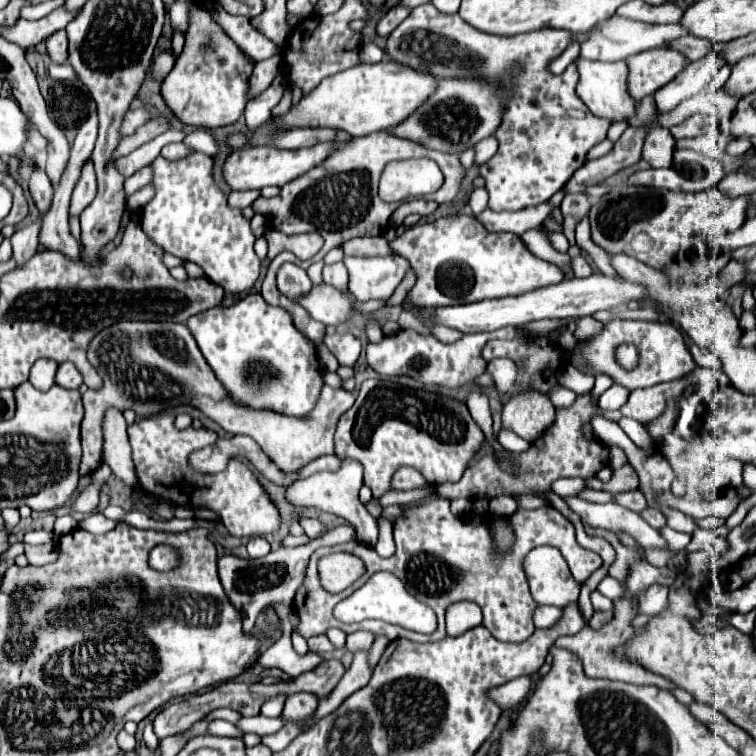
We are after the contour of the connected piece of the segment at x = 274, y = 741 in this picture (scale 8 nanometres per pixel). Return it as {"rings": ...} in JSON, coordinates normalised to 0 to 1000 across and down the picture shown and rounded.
{"rings":[[[396,954],[393,956],[385,956],[385,962],[374,962],[369,970],[364,970],[364,972],[353,972],[353,975],[348,975],[348,985],[353,985],[361,996],[364,993],[372,993],[372,991],[377,991],[393,972],[398,972],[401,967],[398,967],[398,959],[396,959]]]}

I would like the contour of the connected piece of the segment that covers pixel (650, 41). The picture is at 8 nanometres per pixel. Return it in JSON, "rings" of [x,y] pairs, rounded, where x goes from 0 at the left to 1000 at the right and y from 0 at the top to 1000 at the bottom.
{"rings":[[[819,20],[806,22],[800,30],[792,30],[787,36],[787,44],[769,60],[769,75],[774,78],[790,78],[790,81],[819,81],[829,78],[832,73],[866,65],[866,62],[880,62],[885,54],[909,46],[901,33],[861,33],[861,30],[848,30],[848,28],[835,28],[824,25]]]}

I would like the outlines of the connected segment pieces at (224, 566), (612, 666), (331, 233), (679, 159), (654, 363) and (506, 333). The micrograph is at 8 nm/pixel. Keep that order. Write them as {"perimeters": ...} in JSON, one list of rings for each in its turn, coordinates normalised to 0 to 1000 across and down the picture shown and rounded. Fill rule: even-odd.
{"perimeters":[[[[451,694],[442,698],[440,702],[419,710],[419,713],[411,713],[403,721],[385,724],[385,726],[377,726],[377,724],[364,726],[364,729],[358,729],[348,739],[319,739],[319,737],[311,737],[311,734],[292,737],[287,742],[290,769],[292,769],[292,774],[295,774],[303,795],[321,813],[321,835],[329,837],[335,832],[340,813],[353,800],[364,800],[364,798],[380,798],[380,800],[385,800],[388,798],[390,782],[398,774],[398,769],[401,769],[409,737],[411,737],[411,731],[419,724],[425,724],[425,721],[446,721],[446,718],[456,718],[456,716],[466,714],[472,714],[468,698],[464,694]]],[[[827,790],[827,792],[819,792],[813,795],[813,803],[811,803],[811,819],[806,824],[800,824],[792,835],[782,832],[782,829],[774,829],[769,832],[766,837],[761,840],[747,840],[747,843],[739,843],[734,848],[737,856],[742,858],[753,858],[753,861],[761,861],[761,866],[766,866],[766,872],[771,874],[771,882],[774,882],[774,890],[779,896],[803,896],[803,898],[816,898],[816,901],[832,901],[832,903],[840,903],[840,906],[869,906],[874,911],[888,911],[893,909],[888,901],[877,898],[877,896],[869,896],[866,890],[858,890],[856,885],[845,882],[845,880],[837,880],[835,874],[821,874],[816,869],[808,869],[808,861],[811,856],[821,853],[824,848],[829,848],[835,840],[837,840],[837,829],[832,827],[835,819],[840,816],[840,798],[835,790]]],[[[491,176],[485,181],[467,181],[462,187],[454,187],[448,197],[443,197],[443,202],[438,202],[438,208],[427,213],[427,218],[419,218],[417,224],[409,224],[409,229],[401,229],[401,234],[393,234],[390,239],[374,245],[366,261],[337,263],[335,279],[348,287],[358,284],[358,300],[380,311],[411,308],[411,306],[425,308],[425,313],[430,316],[427,329],[414,343],[401,345],[401,356],[409,356],[411,348],[425,345],[435,329],[454,324],[459,316],[480,313],[480,311],[504,311],[512,303],[520,279],[530,269],[507,269],[501,263],[499,247],[501,247],[504,226],[515,213],[546,210],[546,208],[567,208],[586,226],[589,239],[583,250],[570,258],[570,263],[578,269],[599,266],[615,237],[615,224],[610,221],[604,205],[570,200],[554,189],[528,184],[517,176]],[[422,282],[425,282],[425,292],[422,292]]],[[[893,197],[890,221],[843,226],[829,242],[922,255],[943,245],[951,245],[956,234],[959,234],[959,226],[948,213],[935,210],[927,202],[919,202],[914,197]]],[[[813,422],[800,430],[800,435],[782,451],[763,456],[755,480],[776,483],[774,493],[803,493],[813,507],[829,515],[851,515],[880,504],[893,504],[919,488],[919,478],[903,451],[903,443],[885,427],[872,425],[821,425]],[[819,454],[837,454],[845,462],[845,483],[840,488],[824,488],[813,478],[813,462]]],[[[671,430],[665,435],[649,438],[649,440],[628,440],[628,443],[612,443],[602,454],[583,454],[581,448],[570,443],[554,443],[546,435],[530,435],[522,443],[509,443],[501,454],[485,454],[483,470],[485,480],[493,491],[501,496],[538,496],[557,507],[573,507],[586,509],[594,515],[604,515],[612,509],[626,509],[628,501],[642,493],[644,478],[636,472],[636,462],[647,448],[679,448],[684,443],[684,433]]]]}

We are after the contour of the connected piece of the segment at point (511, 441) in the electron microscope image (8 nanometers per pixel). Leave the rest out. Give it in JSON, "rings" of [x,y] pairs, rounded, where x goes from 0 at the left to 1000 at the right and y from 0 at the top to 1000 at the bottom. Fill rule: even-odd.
{"rings":[[[663,566],[657,579],[664,591],[672,597],[675,597],[675,591],[680,591],[681,598],[692,598],[696,597],[701,589],[700,585],[688,579],[671,566]]]}

